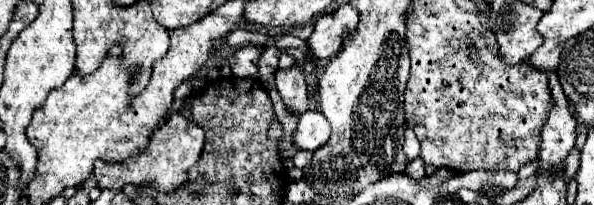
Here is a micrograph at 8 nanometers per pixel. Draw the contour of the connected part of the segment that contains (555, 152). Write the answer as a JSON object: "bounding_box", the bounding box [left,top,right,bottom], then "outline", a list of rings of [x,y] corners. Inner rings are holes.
{"bounding_box":[538,72,576,172],"outline":[[[546,72],[546,74],[550,80],[550,88],[552,88],[554,108],[550,110],[548,122],[542,128],[542,146],[538,152],[538,158],[540,158],[538,172],[552,168],[552,166],[560,166],[576,142],[576,120],[568,112],[568,102],[560,88],[558,76],[556,72]]]}

